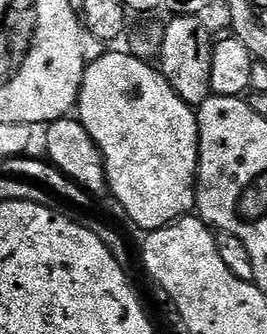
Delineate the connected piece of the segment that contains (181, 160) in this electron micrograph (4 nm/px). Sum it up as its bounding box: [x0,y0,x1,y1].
[78,50,200,233]

